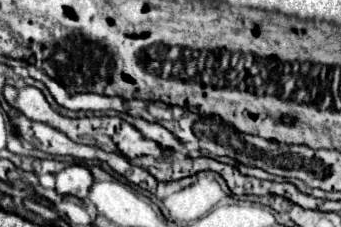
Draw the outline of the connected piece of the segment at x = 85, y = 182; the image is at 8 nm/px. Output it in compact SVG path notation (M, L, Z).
M83 165L65 167L55 175L55 191L63 197L73 195L77 199L85 199L91 185L93 185L93 177L89 169Z

